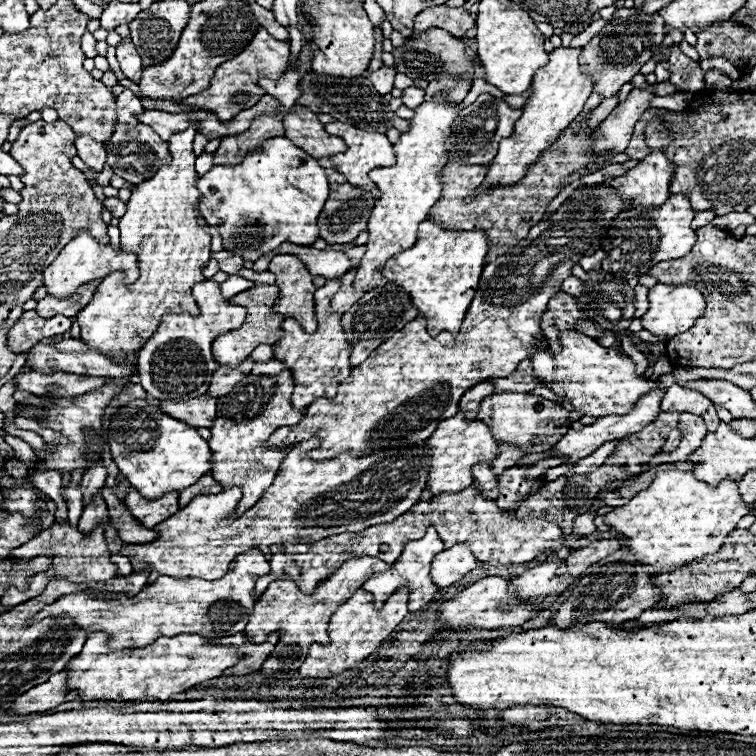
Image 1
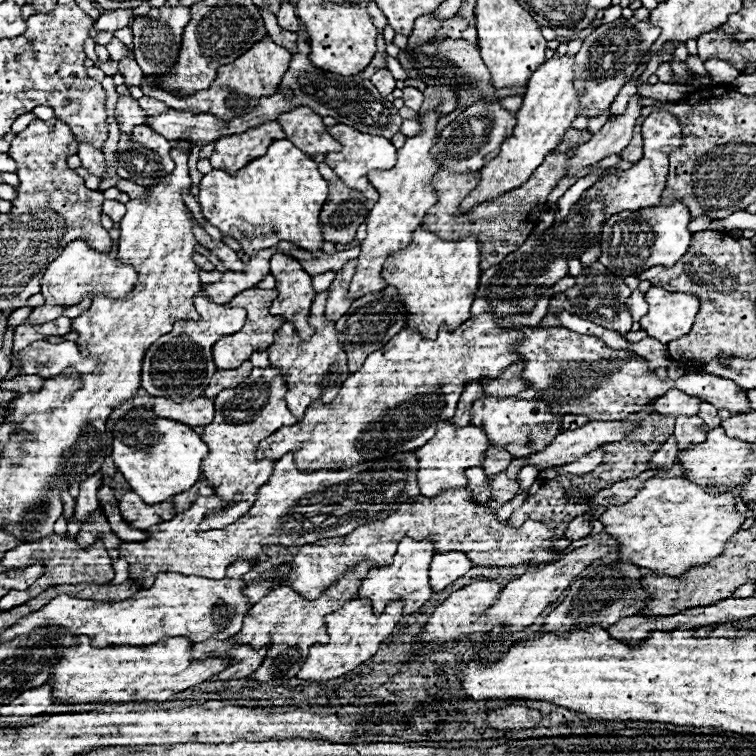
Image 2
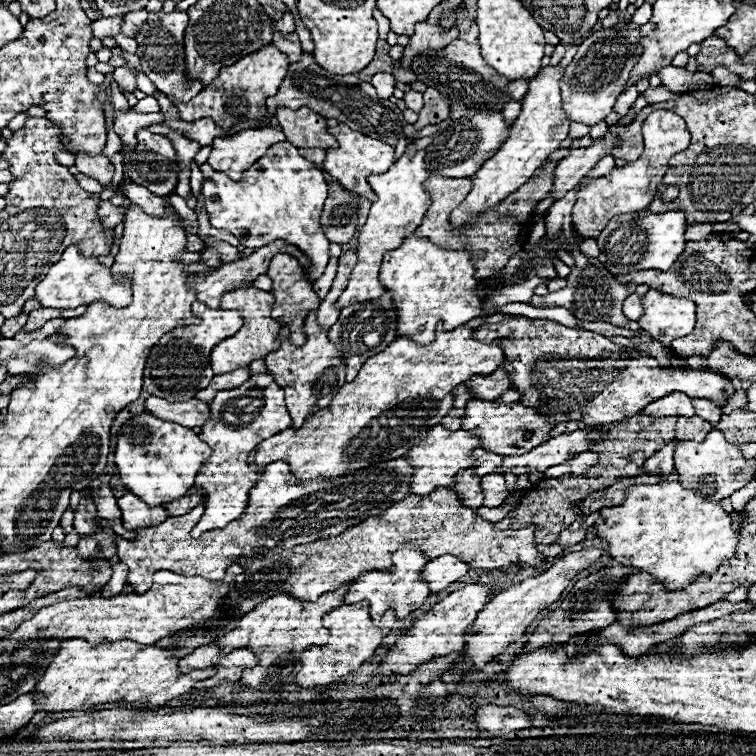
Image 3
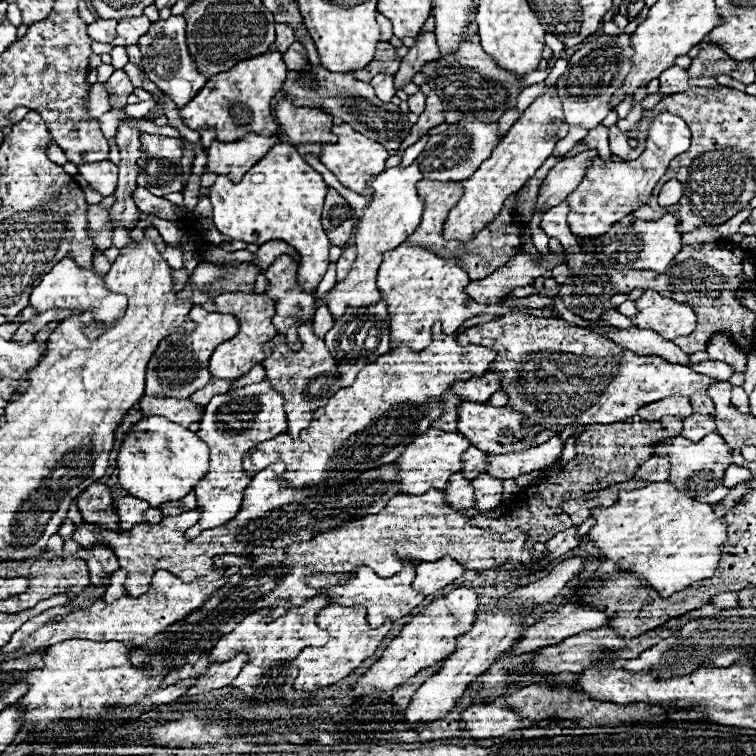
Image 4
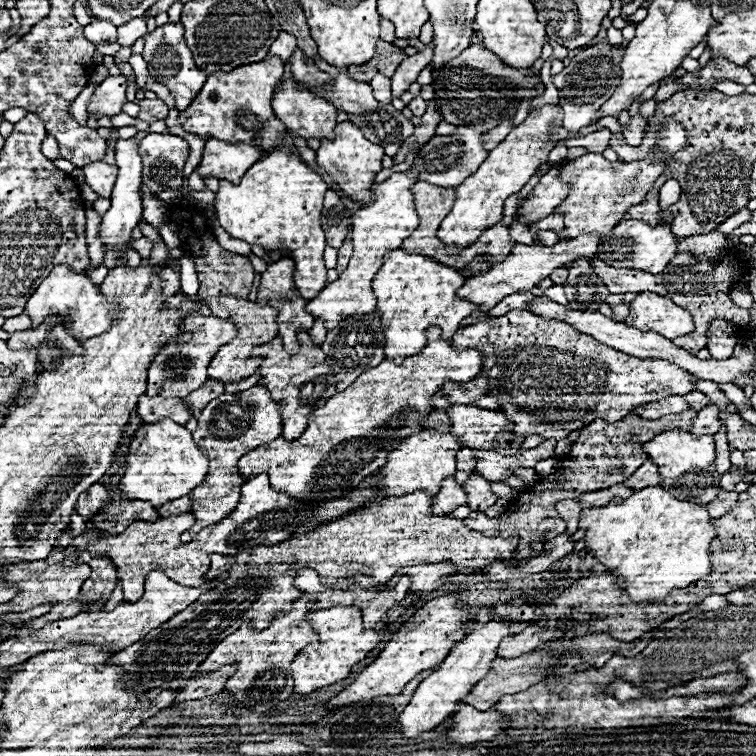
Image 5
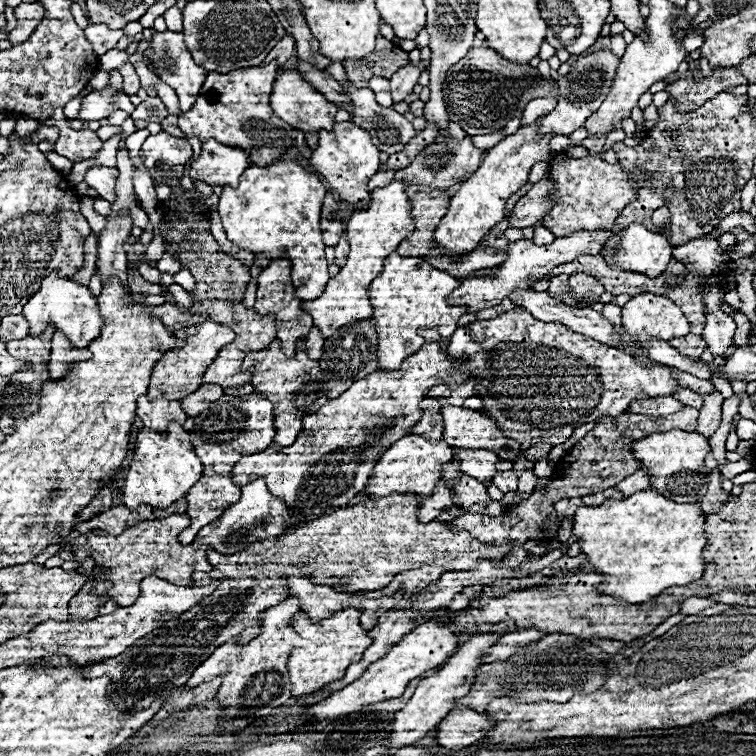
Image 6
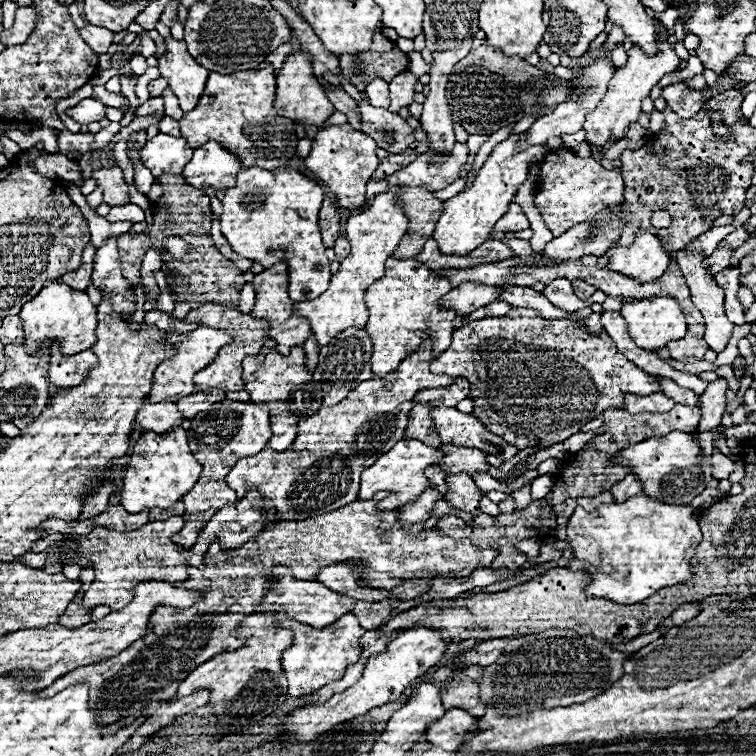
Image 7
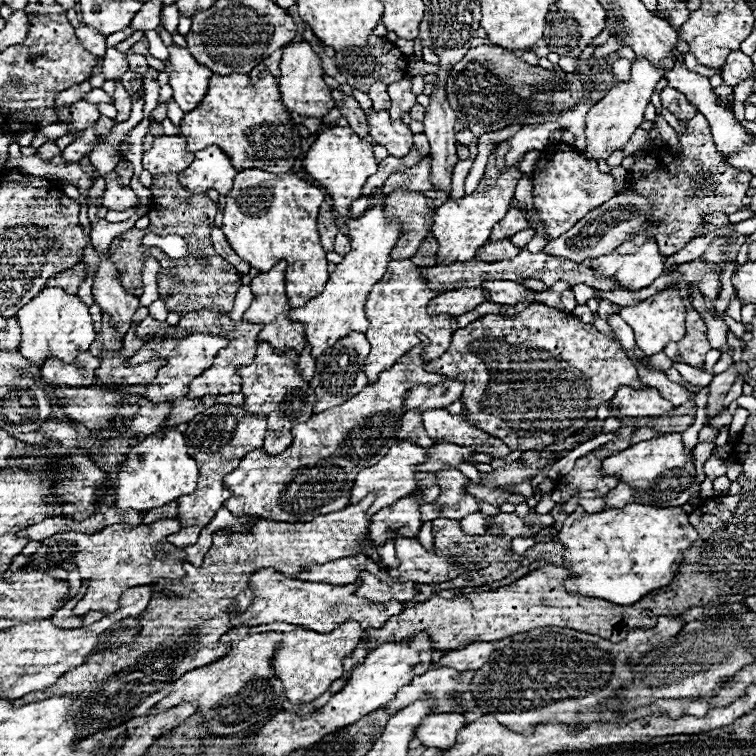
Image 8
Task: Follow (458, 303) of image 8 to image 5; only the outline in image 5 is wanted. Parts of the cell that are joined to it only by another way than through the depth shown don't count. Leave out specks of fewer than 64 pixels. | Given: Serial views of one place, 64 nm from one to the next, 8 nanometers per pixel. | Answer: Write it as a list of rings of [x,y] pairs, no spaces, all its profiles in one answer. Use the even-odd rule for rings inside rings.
[[[588,234],[588,236],[570,238],[570,240],[560,240],[556,246],[516,244],[504,262],[496,264],[492,270],[484,272],[482,276],[468,278],[468,284],[464,284],[464,288],[460,288],[460,298],[468,300],[472,304],[478,304],[480,310],[488,312],[502,298],[506,298],[510,294],[518,294],[518,292],[526,292],[526,290],[538,286],[538,282],[548,278],[552,274],[552,270],[566,266],[568,262],[576,260],[576,256],[586,256],[586,258],[594,256],[596,248],[598,248],[598,240],[600,240],[598,234]]]

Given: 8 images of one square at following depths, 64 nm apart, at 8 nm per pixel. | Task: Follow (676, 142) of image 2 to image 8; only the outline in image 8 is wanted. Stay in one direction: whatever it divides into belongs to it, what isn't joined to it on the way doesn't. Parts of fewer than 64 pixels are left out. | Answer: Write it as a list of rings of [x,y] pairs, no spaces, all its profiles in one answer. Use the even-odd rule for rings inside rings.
[[[564,142],[548,146],[540,154],[540,162],[536,164],[532,174],[534,206],[550,238],[562,236],[564,232],[568,232],[568,228],[572,228],[578,220],[582,220],[590,210],[600,208],[604,202],[608,202],[616,194],[618,190],[616,190],[614,176],[600,172],[594,160],[586,160],[584,156],[578,154],[578,150],[574,150]]]

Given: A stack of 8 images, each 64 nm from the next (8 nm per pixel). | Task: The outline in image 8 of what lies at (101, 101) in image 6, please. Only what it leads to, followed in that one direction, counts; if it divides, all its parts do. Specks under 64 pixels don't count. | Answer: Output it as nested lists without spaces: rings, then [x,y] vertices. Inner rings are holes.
[[[80,100],[72,106],[62,106],[62,108],[56,108],[56,114],[62,122],[70,122],[74,126],[72,134],[78,134],[82,130],[86,130],[88,126],[96,124],[96,120],[100,118],[100,112],[98,112],[98,106],[96,104],[90,104],[86,100]]]

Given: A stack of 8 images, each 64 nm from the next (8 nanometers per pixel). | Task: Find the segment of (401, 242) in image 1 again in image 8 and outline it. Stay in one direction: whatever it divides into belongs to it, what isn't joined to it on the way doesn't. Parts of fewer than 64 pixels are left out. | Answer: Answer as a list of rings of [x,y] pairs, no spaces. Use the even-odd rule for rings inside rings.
[[[384,202],[376,204],[374,208],[366,210],[362,216],[348,222],[348,236],[352,250],[342,258],[342,262],[336,266],[336,270],[330,274],[330,280],[322,294],[306,302],[302,308],[292,308],[288,318],[300,320],[306,326],[306,340],[312,346],[312,356],[322,356],[336,340],[344,338],[346,332],[366,332],[368,330],[368,318],[366,318],[366,296],[386,272],[390,250],[396,246],[396,240],[400,238],[402,224],[400,220],[388,220],[384,212]]]

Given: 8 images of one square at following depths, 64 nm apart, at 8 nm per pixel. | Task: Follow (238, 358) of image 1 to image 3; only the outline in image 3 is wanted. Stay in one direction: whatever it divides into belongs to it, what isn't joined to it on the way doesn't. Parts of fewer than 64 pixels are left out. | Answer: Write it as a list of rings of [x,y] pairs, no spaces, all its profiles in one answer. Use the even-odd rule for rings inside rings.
[[[252,286],[234,290],[234,292],[228,292],[222,296],[222,302],[220,302],[222,308],[236,308],[244,314],[244,328],[240,328],[238,334],[234,334],[234,336],[230,336],[230,338],[226,338],[214,346],[214,350],[210,354],[214,374],[226,374],[226,372],[232,372],[236,368],[248,366],[254,358],[262,358],[268,352],[276,350],[276,346],[278,346],[276,338],[280,332],[280,322],[270,318],[272,304],[274,304],[272,292],[264,292],[264,290],[258,290]]]

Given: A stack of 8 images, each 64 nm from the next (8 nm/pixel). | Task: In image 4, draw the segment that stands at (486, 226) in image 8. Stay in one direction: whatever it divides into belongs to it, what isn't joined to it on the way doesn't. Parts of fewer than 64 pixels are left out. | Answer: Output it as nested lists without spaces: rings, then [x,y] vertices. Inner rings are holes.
[[[546,86],[544,94],[534,98],[534,102],[524,110],[518,122],[494,148],[492,156],[484,160],[482,166],[468,180],[464,180],[464,196],[456,204],[456,208],[450,210],[444,222],[444,236],[448,236],[448,240],[472,240],[472,236],[480,232],[480,228],[484,228],[488,220],[494,220],[494,216],[502,208],[502,202],[510,194],[518,192],[534,176],[534,172],[552,154],[556,142],[562,140],[566,134],[568,124],[564,122],[564,112],[560,112],[556,86]]]

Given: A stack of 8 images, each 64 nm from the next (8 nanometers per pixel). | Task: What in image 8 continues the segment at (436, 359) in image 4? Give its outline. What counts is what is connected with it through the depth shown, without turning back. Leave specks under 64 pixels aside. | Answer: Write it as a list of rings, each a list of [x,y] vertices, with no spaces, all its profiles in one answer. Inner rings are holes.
[[[420,344],[418,348],[410,350],[406,356],[400,358],[396,366],[390,370],[382,372],[380,378],[368,386],[364,386],[362,392],[346,400],[344,404],[324,410],[320,414],[314,414],[310,420],[296,424],[292,428],[294,442],[290,444],[288,450],[282,454],[266,454],[266,452],[250,452],[244,456],[234,472],[224,476],[224,486],[232,488],[234,496],[232,500],[224,502],[224,506],[230,512],[236,514],[252,514],[260,516],[266,520],[312,520],[314,516],[320,516],[320,512],[336,512],[336,508],[346,508],[350,502],[350,492],[356,480],[356,474],[360,468],[368,468],[380,460],[392,444],[398,442],[398,432],[402,428],[402,416],[404,416],[404,394],[406,390],[416,388],[418,384],[426,386],[436,386],[436,374],[424,370],[424,360],[422,360],[422,350],[426,346]]]

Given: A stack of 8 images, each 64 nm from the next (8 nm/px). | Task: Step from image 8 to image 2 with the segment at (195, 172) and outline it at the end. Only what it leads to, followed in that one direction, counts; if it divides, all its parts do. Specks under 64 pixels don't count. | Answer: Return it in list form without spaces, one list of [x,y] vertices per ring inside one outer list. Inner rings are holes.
[[[264,122],[244,134],[222,136],[216,140],[210,162],[214,168],[228,168],[228,172],[236,172],[236,168],[244,168],[252,156],[264,156],[268,144],[278,138],[286,138],[278,122]]]

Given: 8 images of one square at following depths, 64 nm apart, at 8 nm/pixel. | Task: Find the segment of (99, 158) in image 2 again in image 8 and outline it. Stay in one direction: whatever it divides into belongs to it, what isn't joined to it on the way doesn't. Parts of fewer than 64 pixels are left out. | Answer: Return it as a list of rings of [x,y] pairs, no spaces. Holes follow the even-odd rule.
[[[108,172],[102,176],[106,180],[106,192],[102,198],[102,206],[108,210],[126,210],[138,204],[138,198],[130,186],[122,186],[116,172]]]

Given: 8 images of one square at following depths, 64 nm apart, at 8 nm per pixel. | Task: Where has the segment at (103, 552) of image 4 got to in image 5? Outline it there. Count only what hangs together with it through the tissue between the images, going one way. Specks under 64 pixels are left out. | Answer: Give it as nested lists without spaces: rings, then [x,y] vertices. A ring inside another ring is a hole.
[[[80,552],[78,562],[86,562],[92,568],[92,576],[88,578],[88,582],[116,584],[116,566],[114,566],[114,562],[110,558],[106,558],[106,556],[92,558],[88,552]]]

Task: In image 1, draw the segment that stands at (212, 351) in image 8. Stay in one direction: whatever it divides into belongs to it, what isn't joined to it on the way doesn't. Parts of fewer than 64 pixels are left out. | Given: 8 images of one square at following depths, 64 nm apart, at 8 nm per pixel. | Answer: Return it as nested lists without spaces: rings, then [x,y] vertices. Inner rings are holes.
[[[214,280],[198,282],[192,288],[192,294],[198,302],[200,314],[192,316],[188,312],[182,314],[164,314],[154,336],[144,344],[138,352],[138,382],[142,388],[158,400],[188,400],[192,396],[200,396],[208,390],[208,382],[218,368],[212,356],[212,340],[226,330],[238,328],[238,324],[246,318],[244,306],[232,306],[220,294],[220,284]]]

